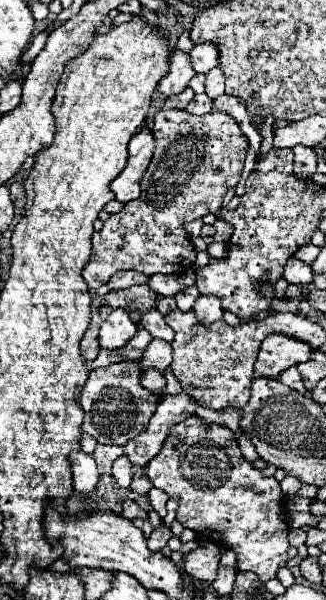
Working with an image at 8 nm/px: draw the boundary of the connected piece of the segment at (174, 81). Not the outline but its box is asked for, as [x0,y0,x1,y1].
[158,49,194,97]

